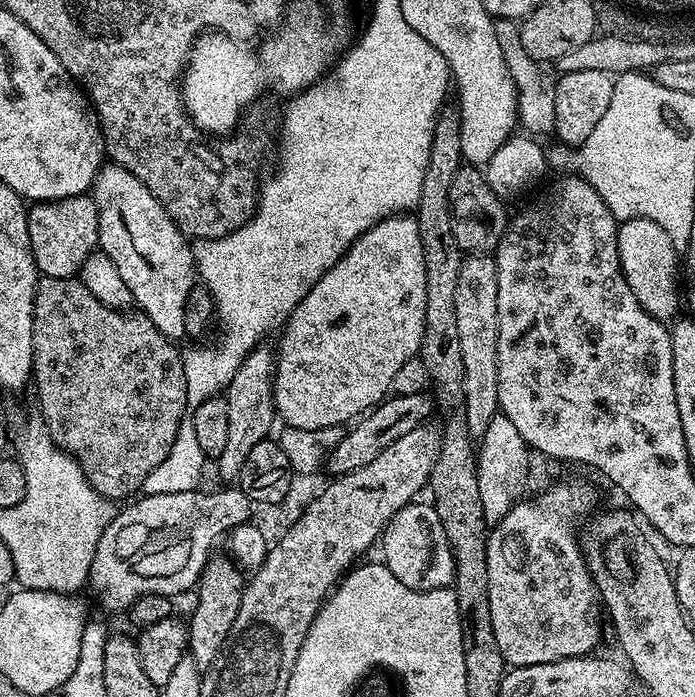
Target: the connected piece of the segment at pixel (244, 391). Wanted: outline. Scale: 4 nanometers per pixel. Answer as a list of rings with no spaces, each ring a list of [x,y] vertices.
[[[257,346],[238,366],[234,378],[226,389],[226,407],[228,408],[228,440],[222,454],[218,457],[220,478],[224,482],[236,482],[240,471],[249,456],[250,450],[258,442],[269,439],[272,420],[277,419],[276,403],[272,397],[272,374],[276,370],[274,352],[265,346]]]

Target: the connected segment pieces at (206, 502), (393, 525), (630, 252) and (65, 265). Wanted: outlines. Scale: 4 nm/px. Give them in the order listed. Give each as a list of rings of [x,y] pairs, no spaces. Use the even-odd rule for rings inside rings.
[[[226,486],[216,491],[196,489],[149,493],[125,503],[121,508],[124,509],[120,513],[117,511],[110,526],[106,526],[98,542],[98,550],[94,550],[88,584],[94,591],[104,592],[104,604],[110,611],[123,613],[135,600],[146,594],[172,597],[180,591],[195,589],[216,539],[230,533],[239,524],[249,523],[253,519],[254,504],[238,486]]]
[[[412,501],[388,521],[380,539],[384,552],[383,563],[403,585],[410,589],[428,592],[449,587],[456,574],[453,550],[444,533],[444,526],[431,503]]]
[[[652,219],[625,220],[617,227],[616,249],[627,284],[639,304],[656,320],[675,319],[678,314],[678,250],[668,232]]]
[[[88,194],[33,203],[28,208],[28,233],[30,250],[40,276],[73,278],[100,243],[98,206]]]

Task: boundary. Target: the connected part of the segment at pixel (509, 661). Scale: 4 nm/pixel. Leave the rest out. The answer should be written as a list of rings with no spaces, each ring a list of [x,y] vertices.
[[[564,480],[561,484],[550,485],[537,500],[528,499],[521,499],[513,505],[509,513],[487,533],[487,544],[485,546],[489,570],[490,622],[493,624],[495,641],[498,642],[498,647],[502,652],[505,665],[513,668],[534,666],[542,662],[558,662],[562,658],[586,656],[597,651],[596,643],[600,640],[600,620],[596,617],[596,608],[598,612],[596,583],[592,580],[590,570],[584,561],[584,554],[580,550],[580,541],[577,536],[578,524],[576,528],[576,520],[581,519],[580,521],[583,521],[597,511],[598,505],[596,505],[595,486],[587,484],[584,480]]]

